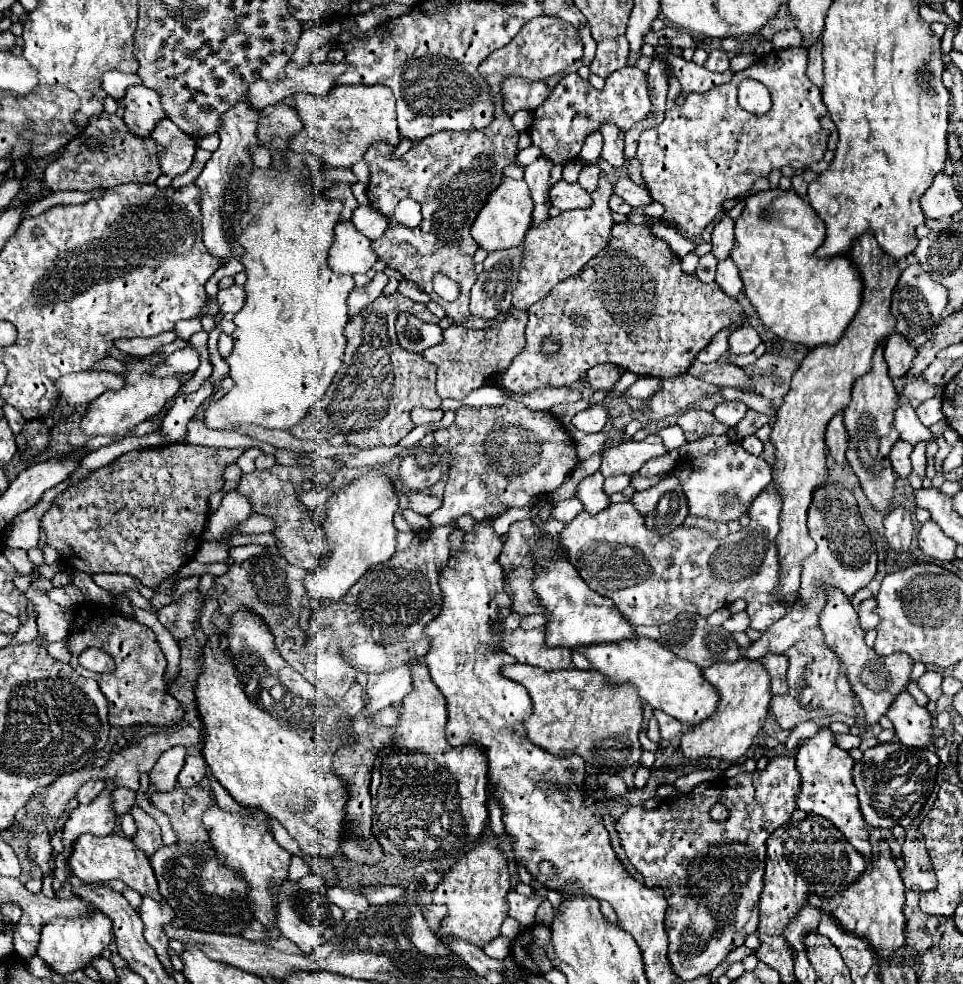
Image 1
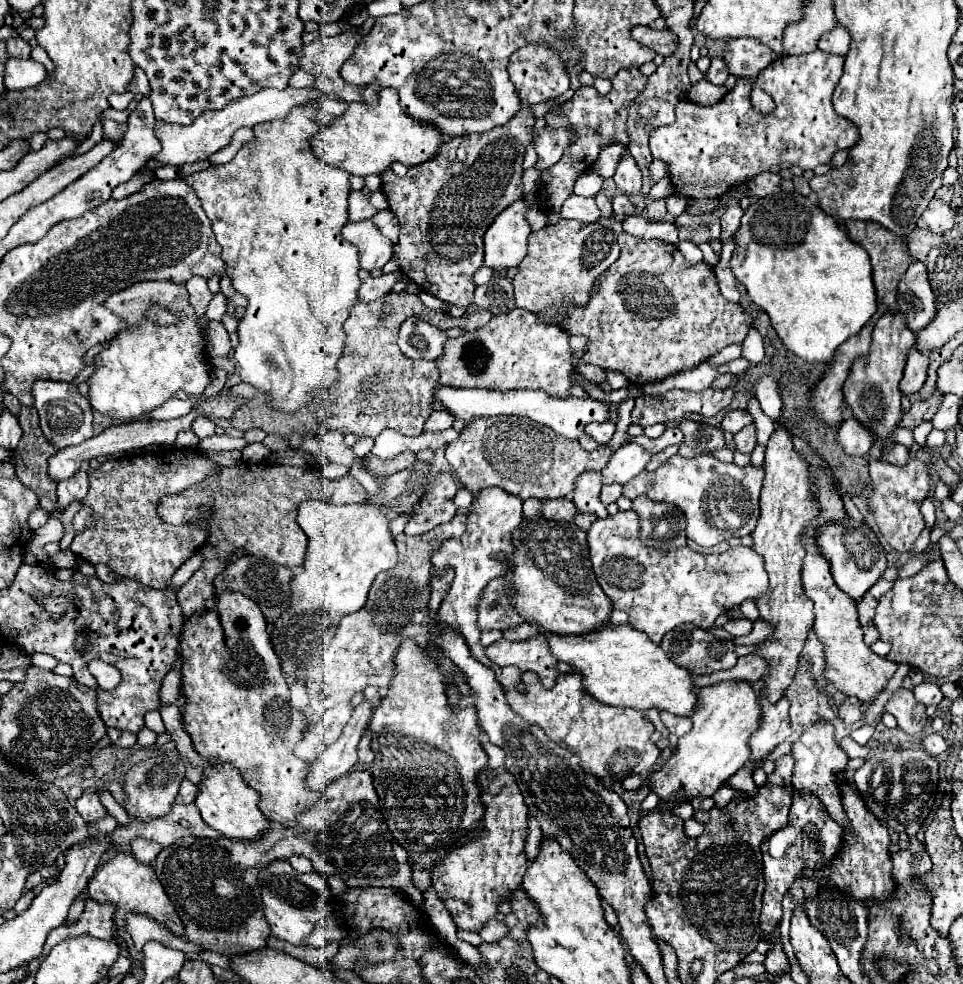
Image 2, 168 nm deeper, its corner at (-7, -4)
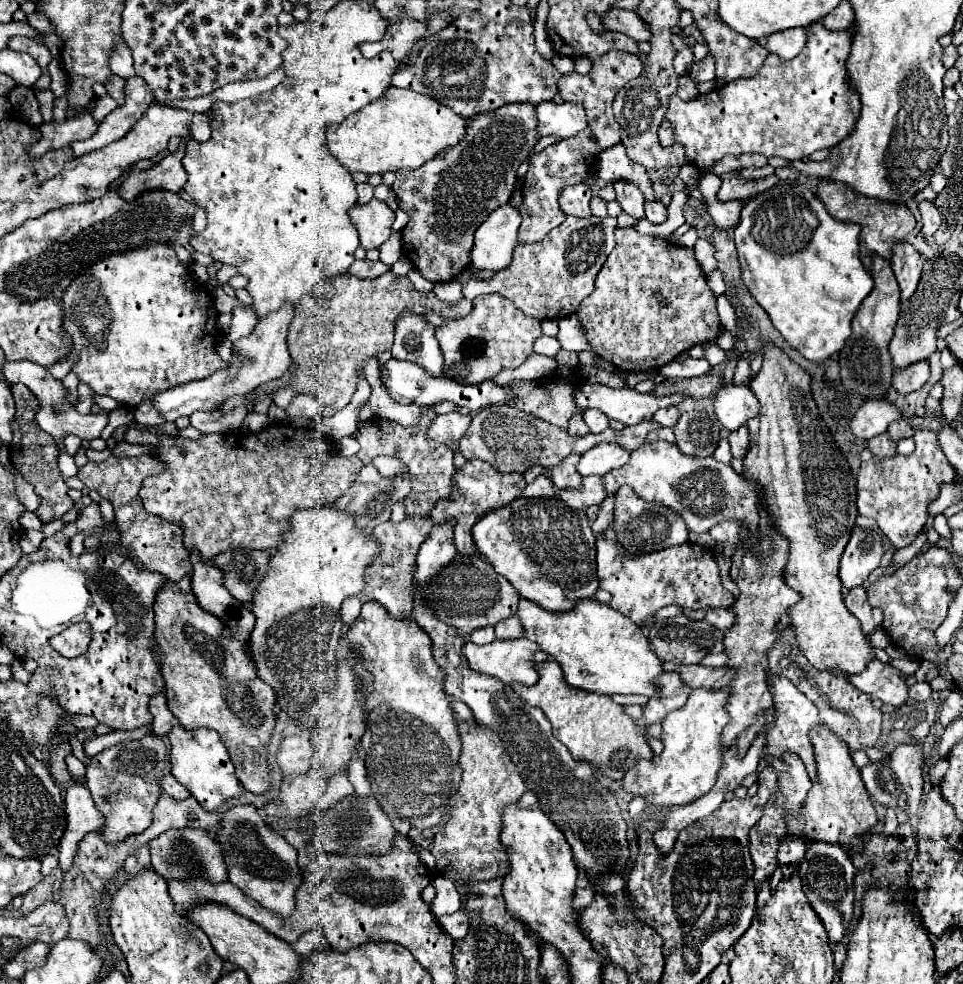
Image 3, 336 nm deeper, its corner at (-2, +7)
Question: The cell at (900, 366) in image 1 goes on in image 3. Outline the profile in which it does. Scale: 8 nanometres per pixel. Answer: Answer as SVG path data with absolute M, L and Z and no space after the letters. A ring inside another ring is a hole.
M918 361L918 363L912 363L910 367L906 369L900 369L894 377L892 377L892 387L900 393L900 395L906 395L906 393L912 393L912 391L918 391L930 377L930 367L928 367L928 361Z

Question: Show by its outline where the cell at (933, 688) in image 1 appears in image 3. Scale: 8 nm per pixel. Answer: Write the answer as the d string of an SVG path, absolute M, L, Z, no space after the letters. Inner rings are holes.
M916 683L910 687L910 697L914 701L926 701L930 697L930 693L932 693L932 689L928 683Z

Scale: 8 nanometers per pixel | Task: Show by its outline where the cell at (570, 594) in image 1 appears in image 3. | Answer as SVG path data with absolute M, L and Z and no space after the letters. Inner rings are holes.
M518 497L502 509L488 511L472 527L472 539L480 553L492 563L492 567L504 575L512 587L526 599L538 603L546 611L570 611L578 601L594 597L598 591L596 577L596 537L590 529L590 521L584 511L570 509L558 497L550 499L528 499Z

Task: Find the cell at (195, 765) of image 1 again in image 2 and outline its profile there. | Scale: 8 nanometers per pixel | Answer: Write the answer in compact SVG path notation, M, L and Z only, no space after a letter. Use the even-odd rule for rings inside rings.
M183 780L183 784L181 784L181 788L179 788L179 794L177 794L175 802L177 802L177 804L189 804L189 802L195 802L197 792L199 792L197 784L193 784L191 780Z

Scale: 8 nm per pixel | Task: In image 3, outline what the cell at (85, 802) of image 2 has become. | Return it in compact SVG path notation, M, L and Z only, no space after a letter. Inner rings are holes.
M74 783L64 799L66 811L66 829L64 837L60 839L60 869L68 871L78 849L78 841L90 833L98 831L104 825L104 815L96 809L92 795L84 785Z

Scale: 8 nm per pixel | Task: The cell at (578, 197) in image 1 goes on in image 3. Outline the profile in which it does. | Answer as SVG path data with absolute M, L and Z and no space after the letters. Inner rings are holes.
M576 183L576 185L570 185L562 191L560 195L560 209L566 213L566 215L574 215L574 217L590 217L590 197L592 197L592 191L586 183Z

